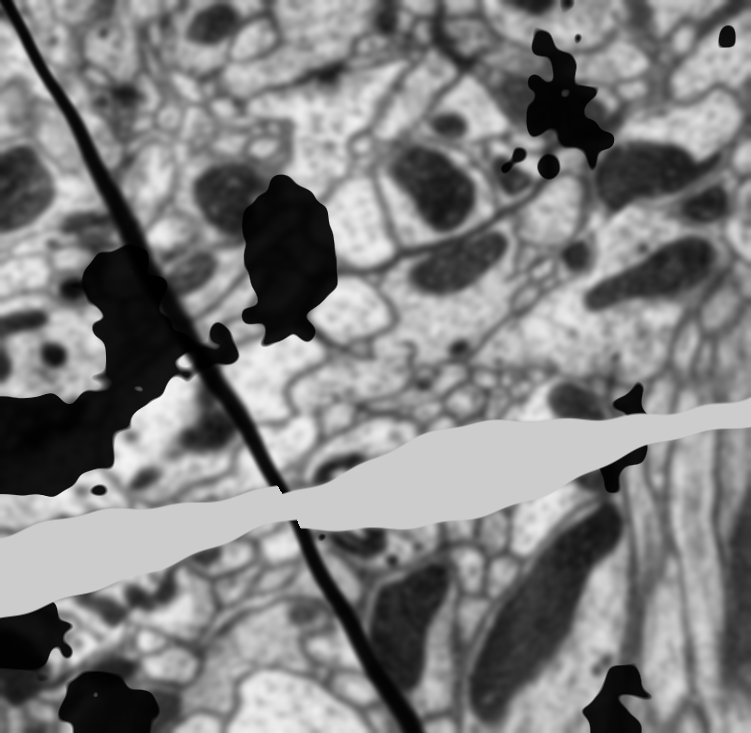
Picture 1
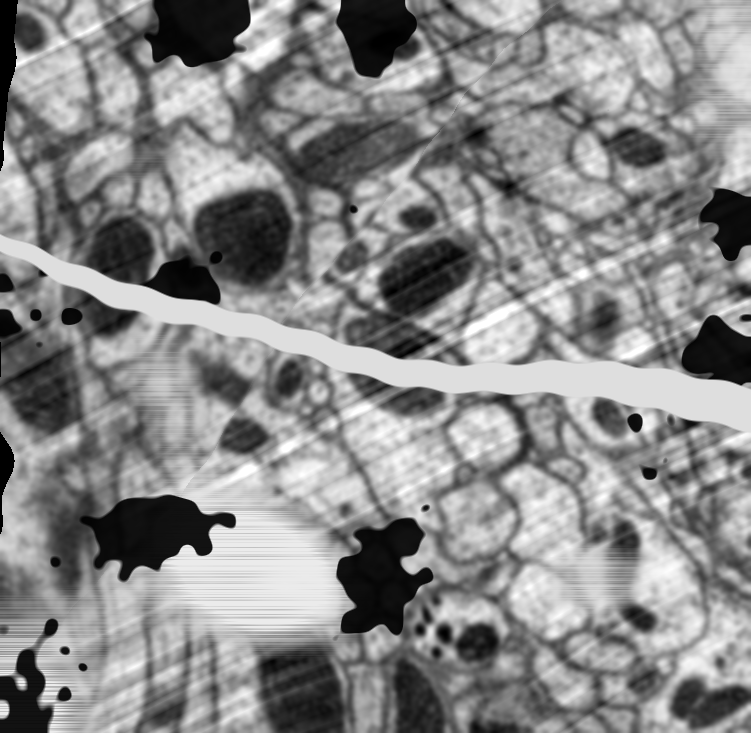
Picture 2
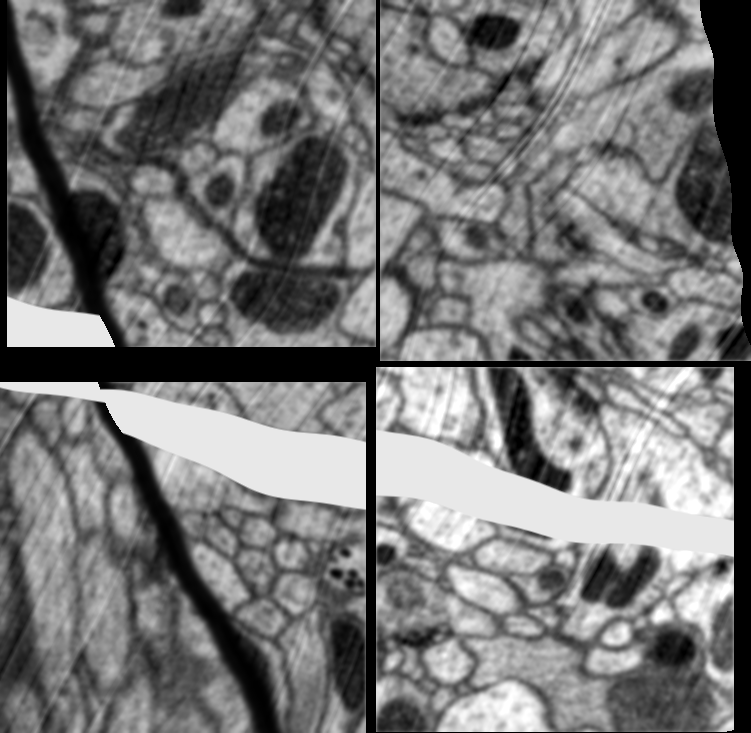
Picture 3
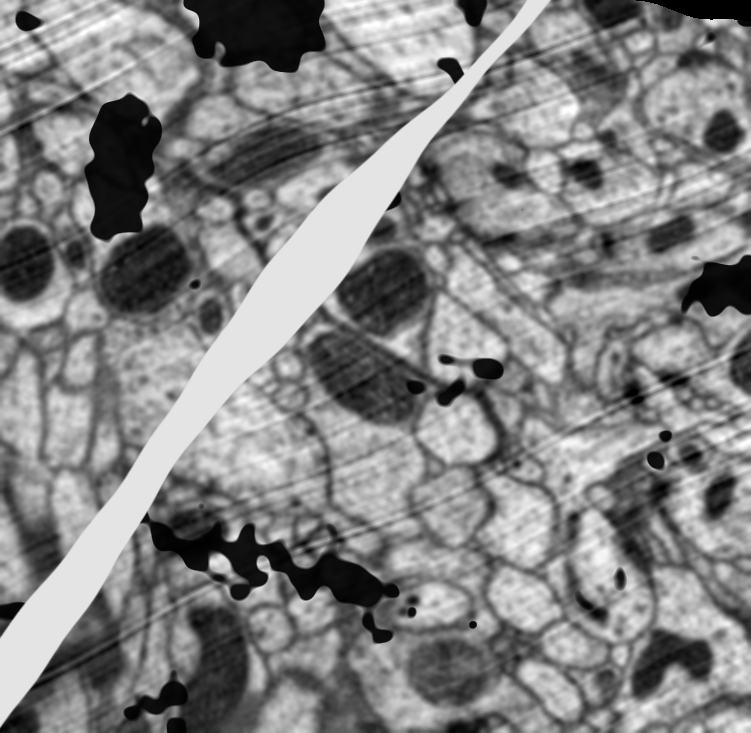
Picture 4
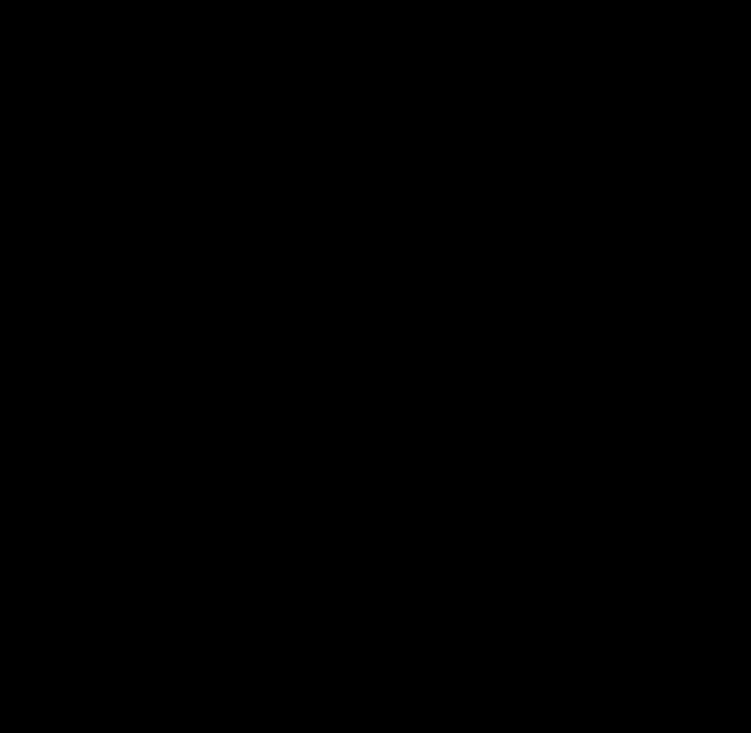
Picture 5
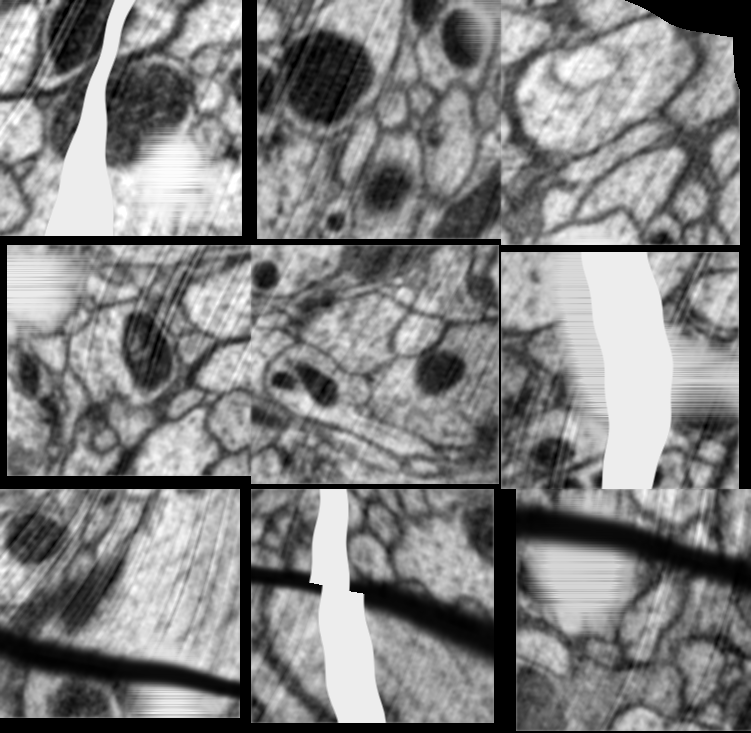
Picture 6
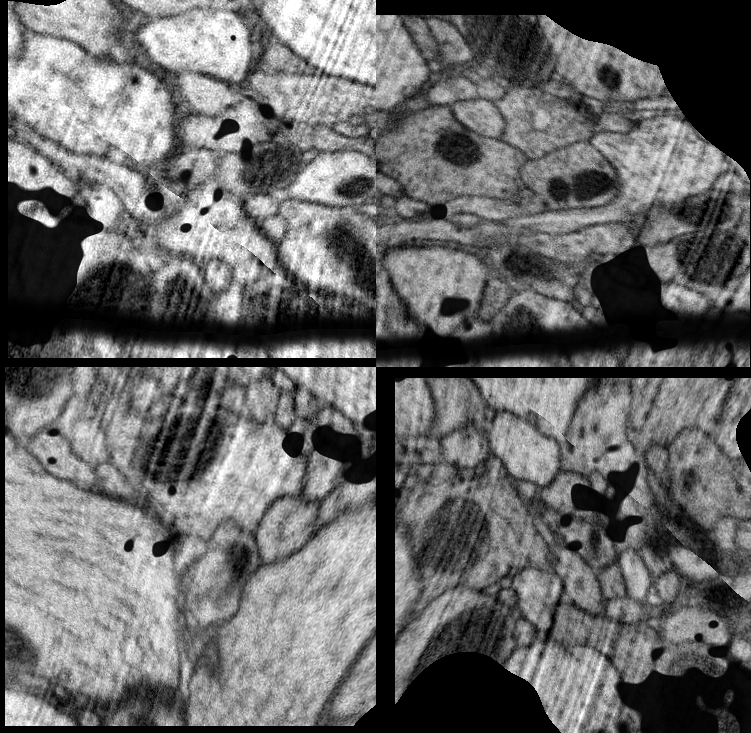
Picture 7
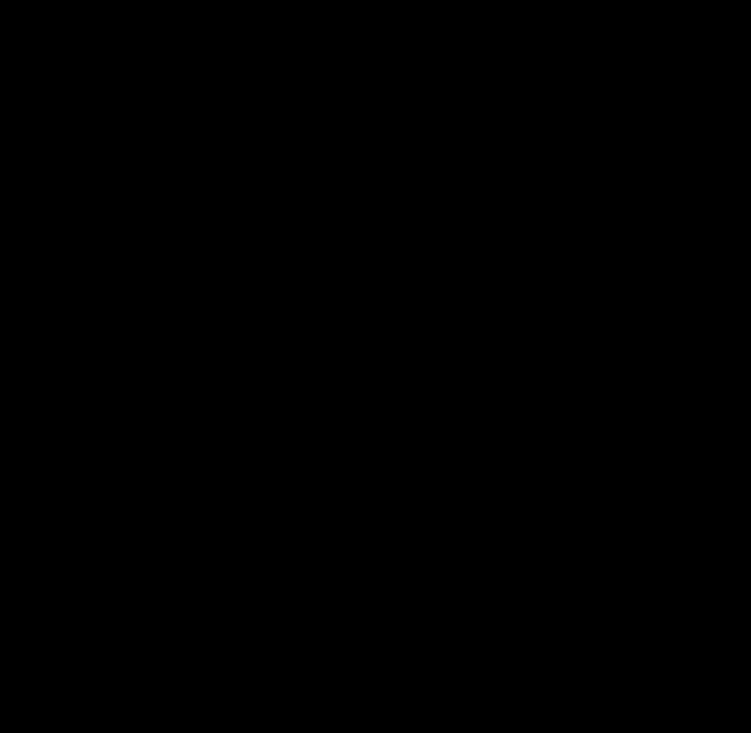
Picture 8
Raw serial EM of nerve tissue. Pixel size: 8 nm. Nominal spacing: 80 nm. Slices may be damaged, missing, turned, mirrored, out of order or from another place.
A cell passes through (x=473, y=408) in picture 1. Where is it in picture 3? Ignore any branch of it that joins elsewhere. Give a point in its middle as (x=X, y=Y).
(x=257, y=531)

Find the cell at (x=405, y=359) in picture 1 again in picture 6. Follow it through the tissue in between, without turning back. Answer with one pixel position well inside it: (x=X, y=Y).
(x=239, y=421)

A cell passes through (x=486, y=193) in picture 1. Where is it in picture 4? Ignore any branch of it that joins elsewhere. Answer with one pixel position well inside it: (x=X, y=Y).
(x=385, y=294)

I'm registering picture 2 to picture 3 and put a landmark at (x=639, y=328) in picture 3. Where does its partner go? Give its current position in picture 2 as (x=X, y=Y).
(x=735, y=493)

